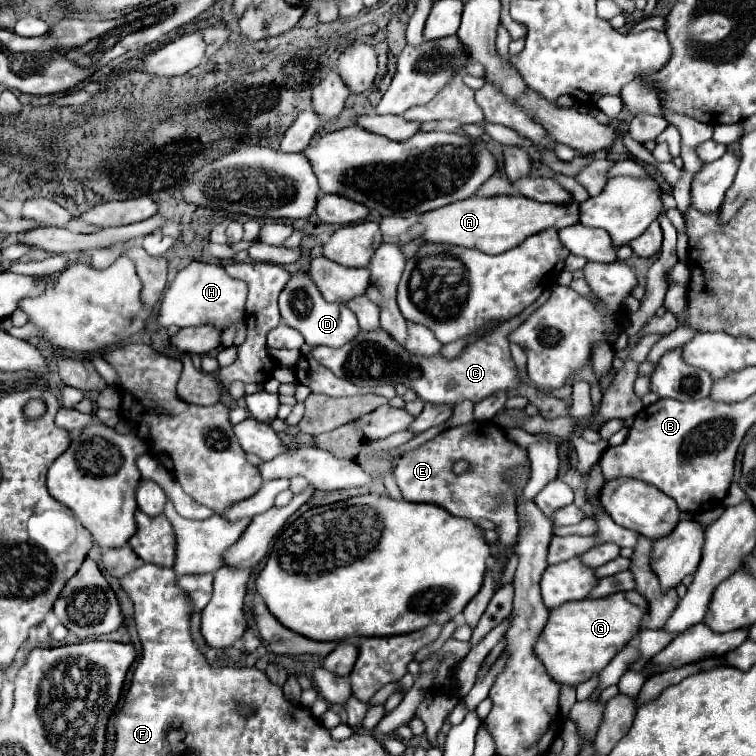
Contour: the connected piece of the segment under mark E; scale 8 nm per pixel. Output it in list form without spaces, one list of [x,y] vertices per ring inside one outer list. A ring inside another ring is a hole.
[[[471,422],[447,428],[433,440],[405,452],[397,460],[395,478],[403,498],[409,502],[431,502],[445,508],[453,516],[469,520],[485,518],[495,522],[499,542],[493,554],[497,554],[499,546],[513,544],[519,534],[519,516],[515,508],[517,494],[513,490],[513,482],[509,482],[505,474],[513,470],[513,466],[529,466],[525,450],[527,448],[509,440],[503,428],[495,422]],[[457,460],[467,460],[471,468],[463,474],[455,474],[453,464]]]

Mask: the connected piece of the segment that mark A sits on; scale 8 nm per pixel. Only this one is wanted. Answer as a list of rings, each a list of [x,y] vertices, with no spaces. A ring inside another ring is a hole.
[[[473,196],[439,210],[417,216],[419,238],[423,242],[443,242],[451,246],[475,248],[485,254],[501,254],[519,246],[529,234],[537,234],[545,228],[565,228],[579,222],[579,204],[541,204],[525,196]]]

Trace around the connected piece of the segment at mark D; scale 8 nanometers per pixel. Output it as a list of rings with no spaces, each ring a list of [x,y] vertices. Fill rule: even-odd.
[[[295,274],[283,288],[279,296],[279,310],[281,318],[287,326],[295,328],[303,338],[305,344],[315,348],[315,346],[343,346],[345,342],[353,340],[359,332],[359,324],[355,314],[345,306],[345,304],[329,304],[323,300],[321,292],[315,288],[315,284],[309,280],[307,274]]]

